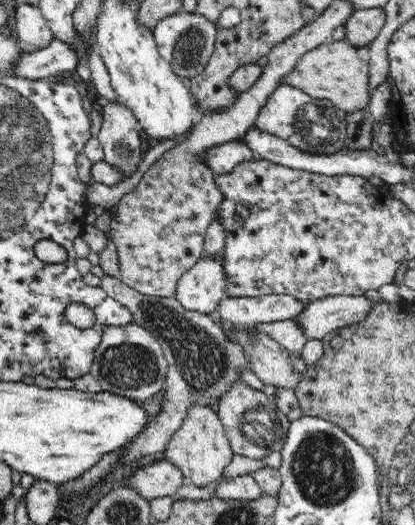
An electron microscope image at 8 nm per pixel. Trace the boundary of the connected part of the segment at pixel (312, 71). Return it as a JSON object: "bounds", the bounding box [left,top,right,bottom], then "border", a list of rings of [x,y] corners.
{"bounds":[278,39,370,113],"border":[[[346,39],[326,41],[312,51],[305,53],[296,63],[296,67],[280,79],[278,85],[290,85],[316,99],[330,100],[336,107],[347,113],[364,109],[370,101],[368,93],[369,63],[358,55],[358,49]]]}

